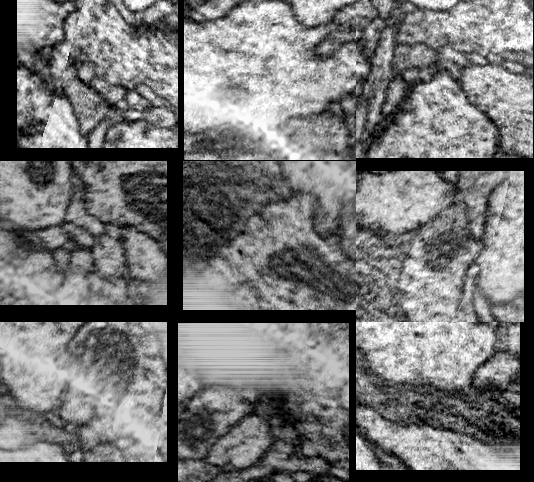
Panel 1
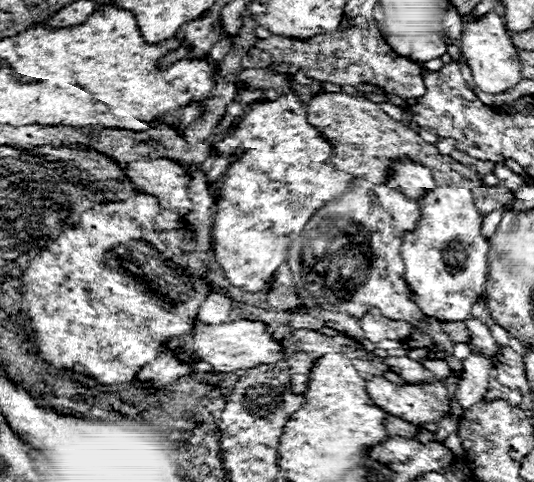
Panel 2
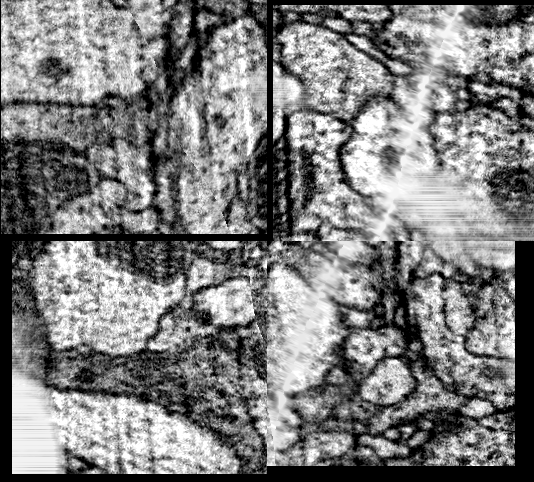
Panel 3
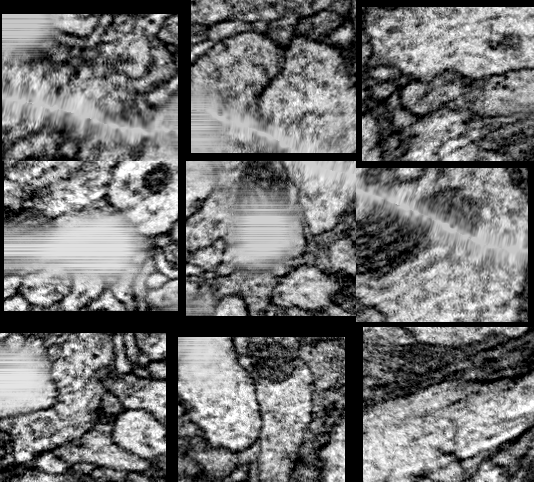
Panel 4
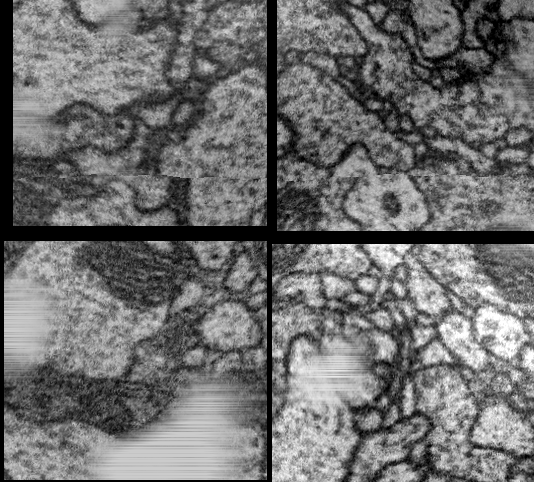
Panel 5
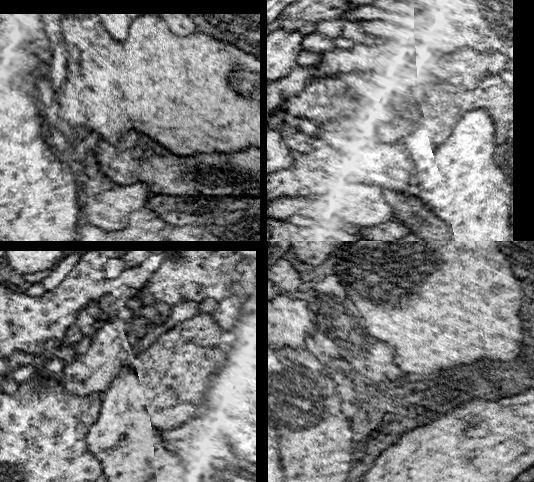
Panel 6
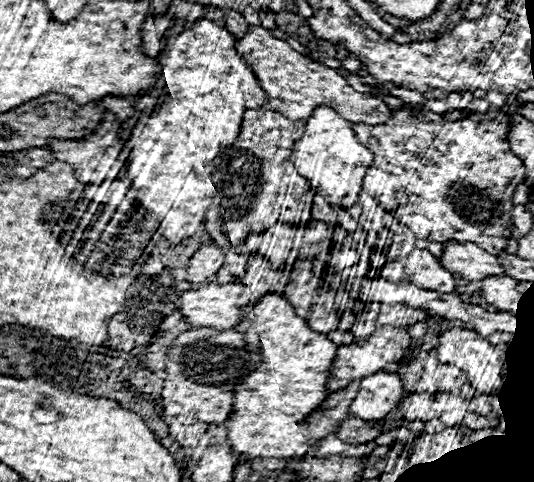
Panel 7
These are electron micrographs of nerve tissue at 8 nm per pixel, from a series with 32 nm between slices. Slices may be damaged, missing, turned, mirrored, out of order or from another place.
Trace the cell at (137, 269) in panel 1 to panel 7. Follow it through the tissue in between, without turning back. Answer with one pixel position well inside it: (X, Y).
(468, 259)

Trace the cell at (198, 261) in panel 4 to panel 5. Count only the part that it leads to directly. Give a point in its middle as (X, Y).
(333, 286)

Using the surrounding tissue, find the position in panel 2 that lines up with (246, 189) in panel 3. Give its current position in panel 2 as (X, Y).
(295, 258)

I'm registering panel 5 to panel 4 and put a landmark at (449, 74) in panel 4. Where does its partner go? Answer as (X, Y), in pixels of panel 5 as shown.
(79, 108)

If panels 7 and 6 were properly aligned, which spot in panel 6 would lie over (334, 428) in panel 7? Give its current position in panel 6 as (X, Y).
(406, 229)

